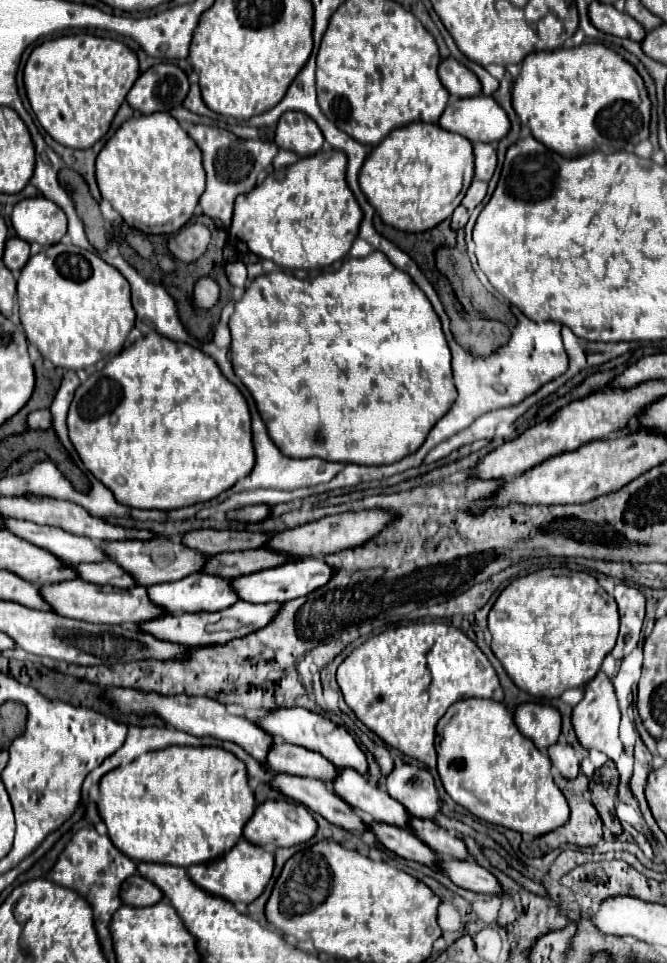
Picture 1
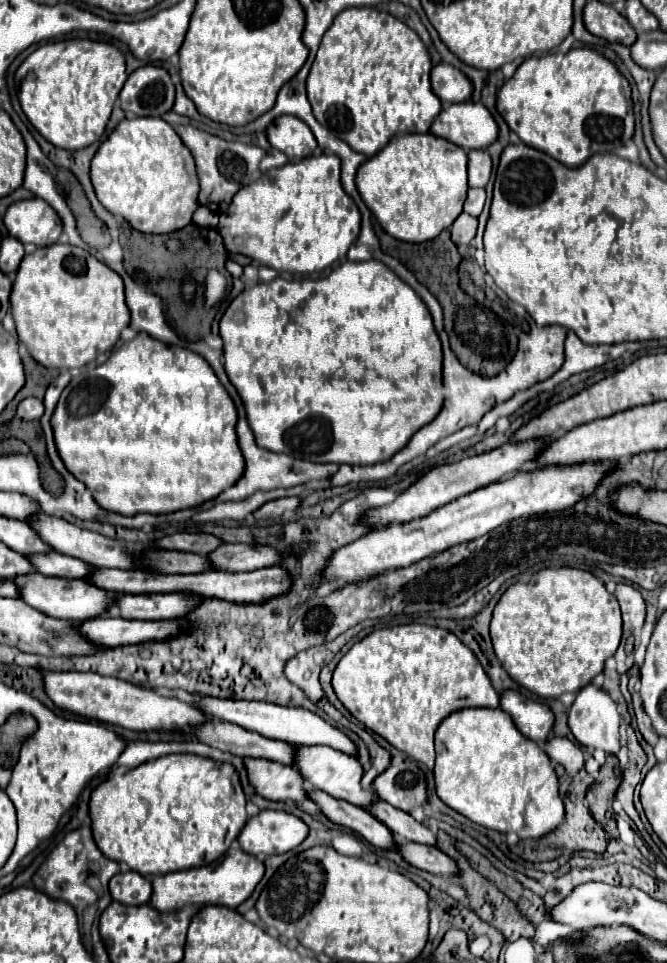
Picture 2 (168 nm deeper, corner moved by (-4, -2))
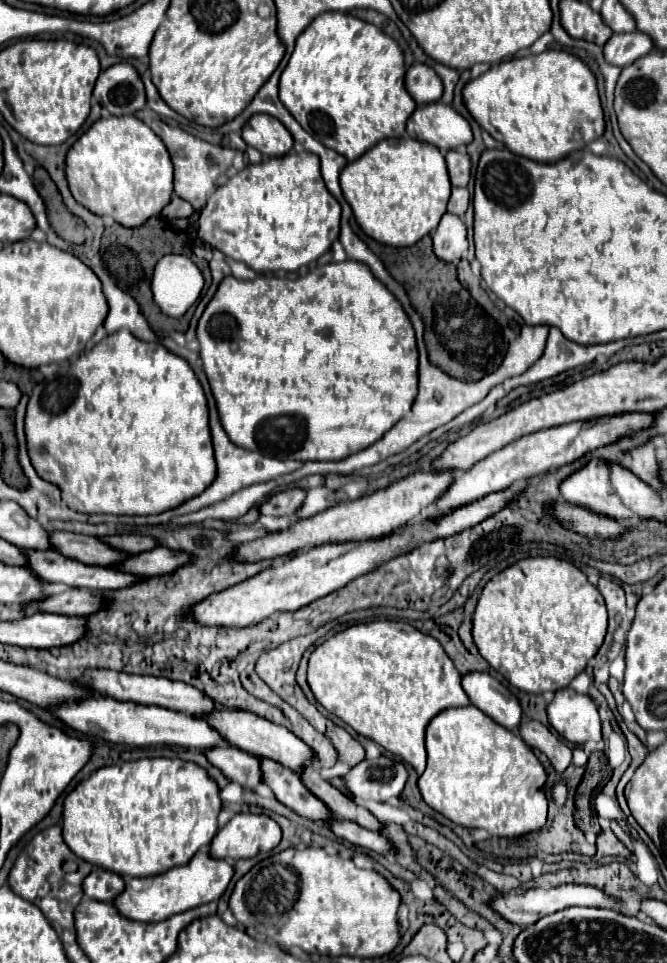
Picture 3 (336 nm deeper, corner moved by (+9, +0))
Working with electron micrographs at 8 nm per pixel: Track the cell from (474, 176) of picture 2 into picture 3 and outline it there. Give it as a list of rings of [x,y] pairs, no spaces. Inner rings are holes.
[[[450,150],[446,152],[446,166],[448,166],[448,176],[452,186],[466,186],[470,180],[470,158],[464,152]]]

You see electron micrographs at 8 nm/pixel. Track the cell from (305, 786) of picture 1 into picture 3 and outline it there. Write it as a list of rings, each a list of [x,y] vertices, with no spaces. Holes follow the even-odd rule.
[[[212,746],[204,756],[212,766],[216,766],[228,780],[238,782],[242,788],[254,788],[262,782],[260,762],[256,756],[234,748],[234,746]]]

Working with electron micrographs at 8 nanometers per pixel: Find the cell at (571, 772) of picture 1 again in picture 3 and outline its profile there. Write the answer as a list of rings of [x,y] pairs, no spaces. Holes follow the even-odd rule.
[[[524,720],[520,726],[518,726],[518,732],[520,732],[520,738],[532,746],[532,748],[538,748],[542,750],[550,764],[554,766],[556,772],[564,772],[570,762],[572,762],[572,750],[546,726],[542,726],[540,722],[536,720]]]

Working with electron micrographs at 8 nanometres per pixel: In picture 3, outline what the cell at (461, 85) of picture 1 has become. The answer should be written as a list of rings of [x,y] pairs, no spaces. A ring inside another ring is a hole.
[[[412,64],[404,76],[406,90],[418,106],[436,102],[442,96],[442,80],[426,64]]]

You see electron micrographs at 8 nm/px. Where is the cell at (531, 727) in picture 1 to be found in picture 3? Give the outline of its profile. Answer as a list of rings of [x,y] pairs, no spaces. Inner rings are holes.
[[[486,672],[464,674],[462,686],[470,702],[478,710],[482,710],[486,716],[490,716],[500,726],[516,732],[520,718],[522,718],[522,708],[516,696],[506,686],[502,686],[496,678],[492,678]]]

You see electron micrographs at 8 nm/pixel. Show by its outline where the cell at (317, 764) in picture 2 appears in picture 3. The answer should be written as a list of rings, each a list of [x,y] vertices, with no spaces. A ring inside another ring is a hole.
[[[220,706],[220,710],[212,710],[212,714],[204,714],[202,716],[228,744],[248,752],[248,754],[256,754],[258,758],[270,758],[274,762],[280,762],[282,766],[290,768],[290,770],[300,770],[304,768],[304,764],[312,762],[312,752],[310,748],[298,738],[294,736],[290,730],[286,730],[284,726],[278,726],[274,722],[268,722],[266,718],[260,718],[252,712],[244,712],[244,710],[226,710]]]

